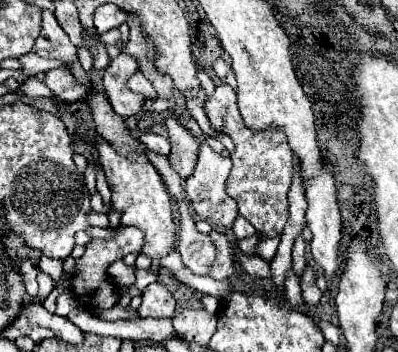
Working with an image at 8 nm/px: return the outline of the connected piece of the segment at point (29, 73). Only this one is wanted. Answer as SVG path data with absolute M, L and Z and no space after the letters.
M29 52L27 56L21 56L19 58L19 64L21 64L21 72L27 76L27 78L33 78L37 72L47 72L51 68L58 68L64 65L59 60L47 60L47 58L39 58L35 56L33 52Z

